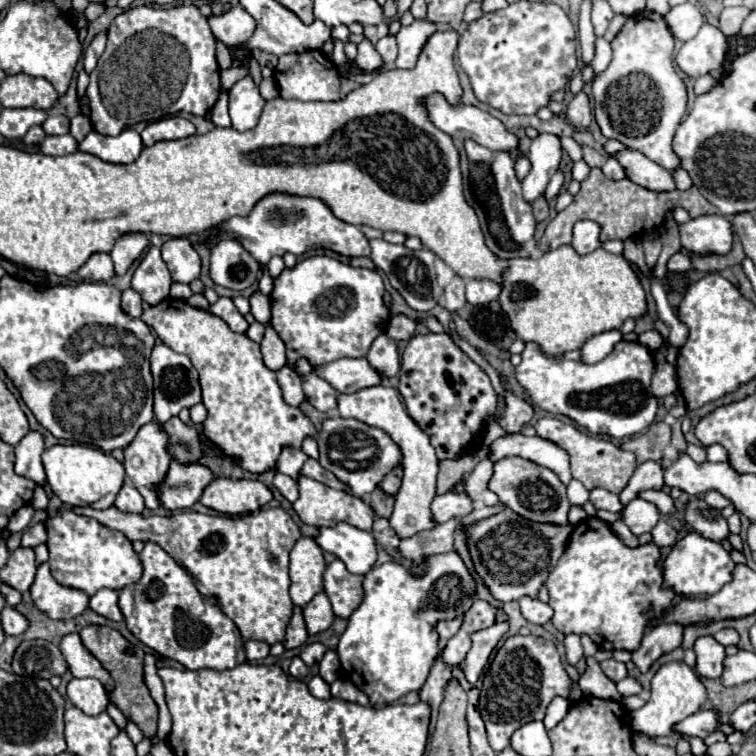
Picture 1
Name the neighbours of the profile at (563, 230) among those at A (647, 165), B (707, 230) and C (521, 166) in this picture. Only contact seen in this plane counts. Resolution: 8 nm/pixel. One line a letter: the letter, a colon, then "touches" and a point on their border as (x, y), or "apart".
A: touches (646, 187)
B: touches (700, 215)
C: apart

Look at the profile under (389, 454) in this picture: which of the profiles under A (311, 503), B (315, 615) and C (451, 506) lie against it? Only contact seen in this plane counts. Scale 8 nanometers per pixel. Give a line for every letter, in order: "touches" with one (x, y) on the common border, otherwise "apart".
A: touches (355, 495)
B: apart
C: apart

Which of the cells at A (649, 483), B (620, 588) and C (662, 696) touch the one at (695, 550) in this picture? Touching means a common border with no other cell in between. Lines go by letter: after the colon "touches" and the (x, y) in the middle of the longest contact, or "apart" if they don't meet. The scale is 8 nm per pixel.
A: apart
B: touches (663, 579)
C: apart

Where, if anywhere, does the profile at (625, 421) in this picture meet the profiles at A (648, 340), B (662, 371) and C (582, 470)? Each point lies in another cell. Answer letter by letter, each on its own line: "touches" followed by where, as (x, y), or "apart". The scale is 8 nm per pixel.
A: touches (644, 346)
B: touches (651, 384)
C: touches (591, 433)

